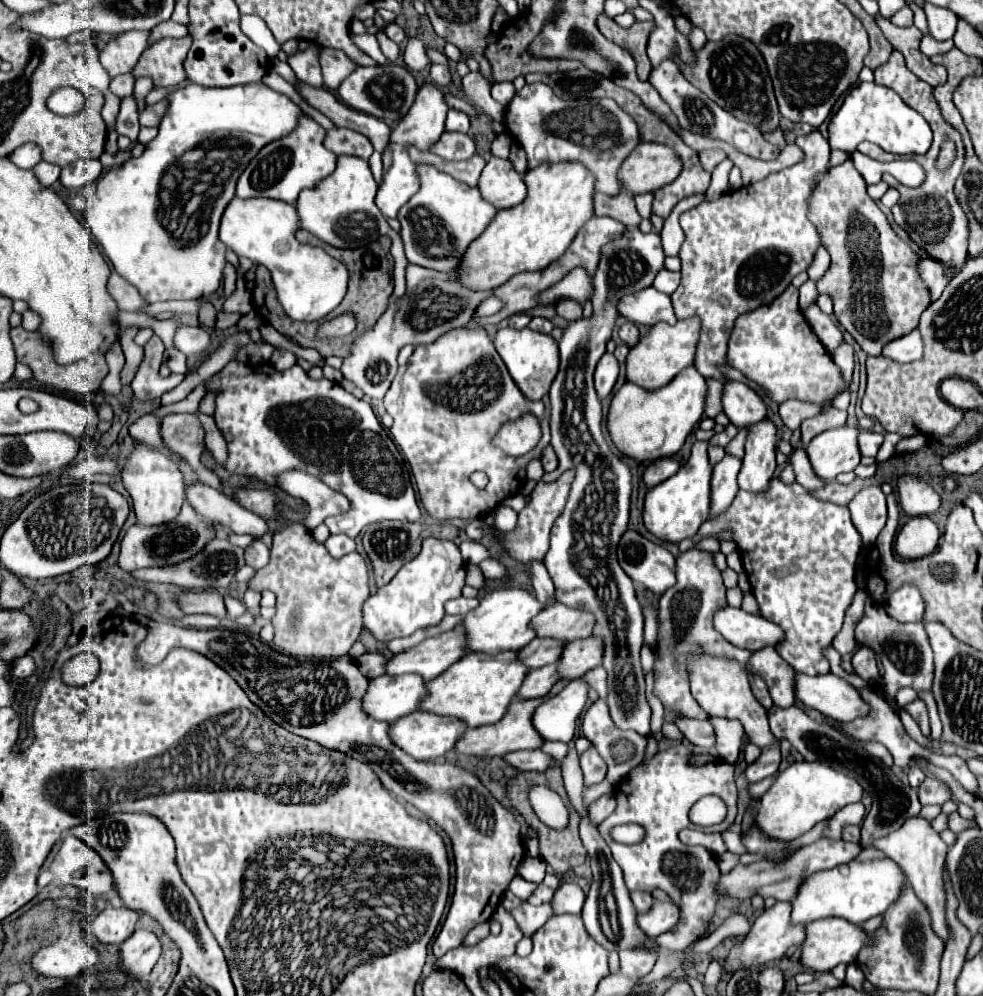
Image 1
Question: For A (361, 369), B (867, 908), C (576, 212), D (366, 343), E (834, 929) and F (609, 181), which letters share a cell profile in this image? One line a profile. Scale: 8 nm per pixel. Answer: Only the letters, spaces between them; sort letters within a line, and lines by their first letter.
A D
B
C
E
F

